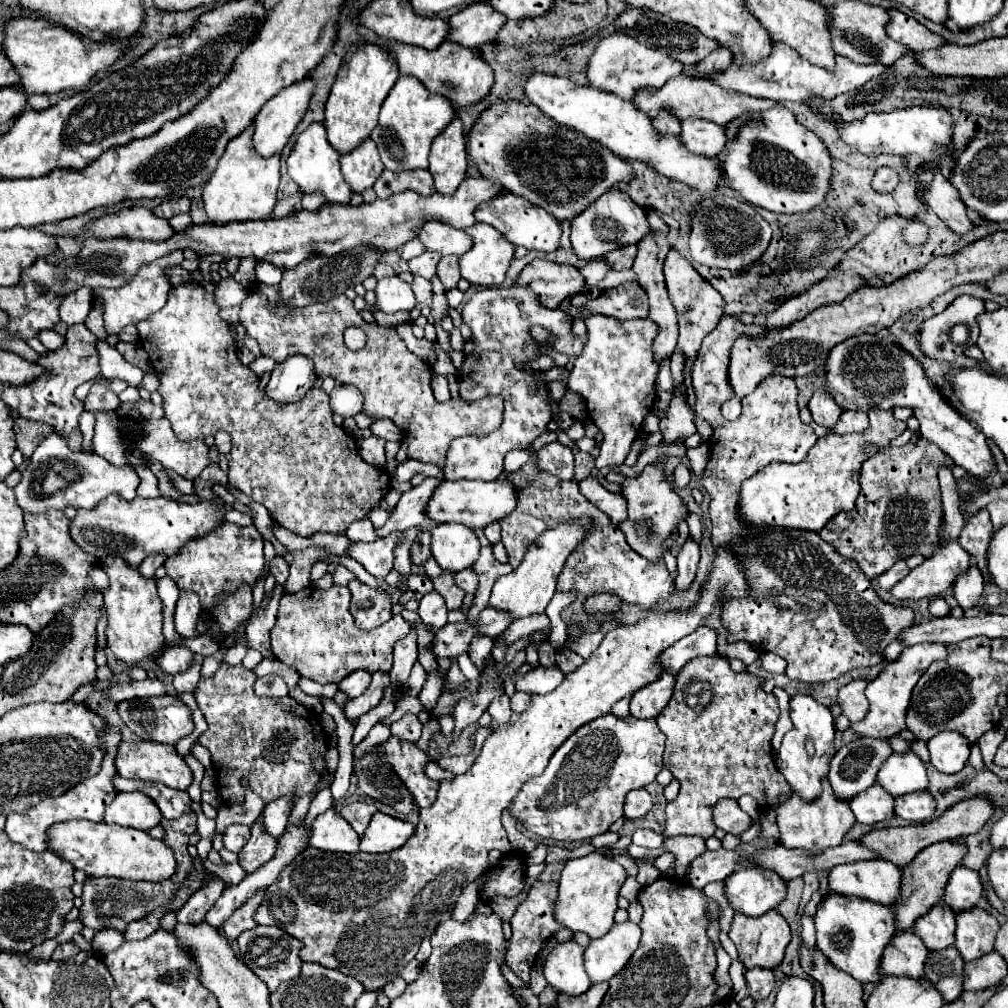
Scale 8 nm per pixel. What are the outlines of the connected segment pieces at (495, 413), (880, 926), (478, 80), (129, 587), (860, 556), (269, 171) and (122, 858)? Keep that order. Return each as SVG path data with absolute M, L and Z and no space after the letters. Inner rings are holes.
M260 284L256 290L248 292L240 306L240 324L246 328L246 334L258 342L264 356L284 362L288 356L302 352L312 358L318 378L330 376L340 384L356 386L366 398L366 414L372 414L378 420L390 418L400 430L404 430L404 438L408 440L408 456L414 460L444 466L448 444L454 438L466 434L490 434L498 430L502 422L504 406L502 398L498 396L486 396L470 404L462 398L452 398L444 404L436 402L430 390L430 364L414 356L392 328L364 322L344 294L336 294L328 302L296 308L280 298L278 286ZM282 306L288 310L286 316L276 312ZM350 326L358 326L366 332L368 340L362 350L350 350L344 344L344 330Z
M828 894L822 898L814 914L814 926L818 950L822 950L838 970L848 972L862 984L878 982L882 978L882 952L896 932L894 912L890 908L862 898L842 898L842 894Z
M450 40L444 42L438 50L422 50L422 48L418 50L418 46L408 46L408 44L392 44L388 50L396 56L400 74L416 76L430 92L446 96L450 102L454 102L460 108L474 106L486 100L494 86L494 72L480 58L480 54Z
M104 558L100 560L100 566L110 578L110 588L104 592L104 606L108 612L108 648L122 662L142 662L152 658L154 652L160 652L164 646L164 606L156 582L142 578L140 572L130 568L122 558Z
M922 436L916 444L908 442L898 448L884 448L862 464L862 490L854 510L836 514L820 530L820 536L834 544L842 556L854 558L870 580L884 574L894 566L894 562L906 560L914 554L930 558L942 526L942 500L938 486L938 470L942 466L952 468L952 460Z
M248 126L242 134L228 142L224 156L220 158L210 180L204 184L204 208L210 220L238 222L238 220L268 220L276 204L276 190L280 182L280 154L262 158L252 146L254 126Z
M70 820L50 828L48 834L50 852L68 860L76 870L84 870L88 876L116 876L128 880L160 882L176 872L176 858L162 840L150 838L144 830L122 828L106 822Z

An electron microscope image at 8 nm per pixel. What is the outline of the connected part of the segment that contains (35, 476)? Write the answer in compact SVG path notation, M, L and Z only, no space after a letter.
M50 434L40 442L36 452L32 454L30 464L22 472L22 482L14 488L14 494L18 506L24 512L44 514L46 510L64 510L68 506L92 510L102 498L112 492L118 492L126 500L134 500L138 484L140 478L134 468L116 468L98 454L88 454L84 450L72 452L58 434Z

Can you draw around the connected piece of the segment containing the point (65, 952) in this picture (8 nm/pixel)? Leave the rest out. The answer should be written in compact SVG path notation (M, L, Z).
M66 942L66 944L60 944L56 950L54 950L54 954L52 954L52 960L56 960L56 962L62 962L62 960L68 960L68 958L72 958L74 954L78 954L80 952L80 948L74 944L74 942Z

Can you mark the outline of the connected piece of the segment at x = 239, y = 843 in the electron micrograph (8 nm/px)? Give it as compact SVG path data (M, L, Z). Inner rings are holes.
M232 824L224 830L224 848L230 852L240 852L242 846L248 842L248 838L250 838L250 826Z

